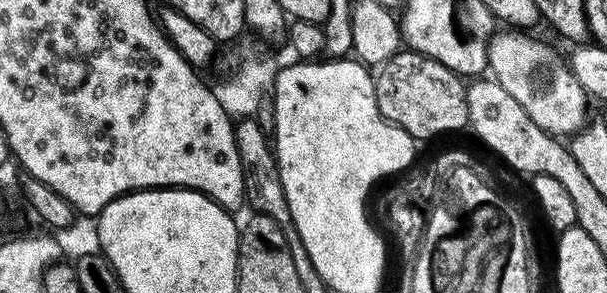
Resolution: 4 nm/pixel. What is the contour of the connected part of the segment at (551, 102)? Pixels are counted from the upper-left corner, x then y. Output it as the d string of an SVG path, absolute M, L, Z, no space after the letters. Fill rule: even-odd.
M502 32L496 33L491 41L489 42L488 46L488 69L492 74L492 77L501 85L503 86L504 90L508 92L508 94L512 95L516 98L519 105L523 107L523 110L529 114L529 118L537 124L537 126L541 127L544 131L548 132L550 135L554 135L556 137L563 137L563 134L567 134L566 136L574 135L578 133L579 130L586 125L587 119L587 102L589 102L589 96L585 92L584 88L578 82L576 76L570 70L569 64L566 62L566 59L563 56L559 56L551 47L547 46L545 43L535 40L533 38L529 38L527 34L521 34L525 36L515 36L513 34L502 34Z

